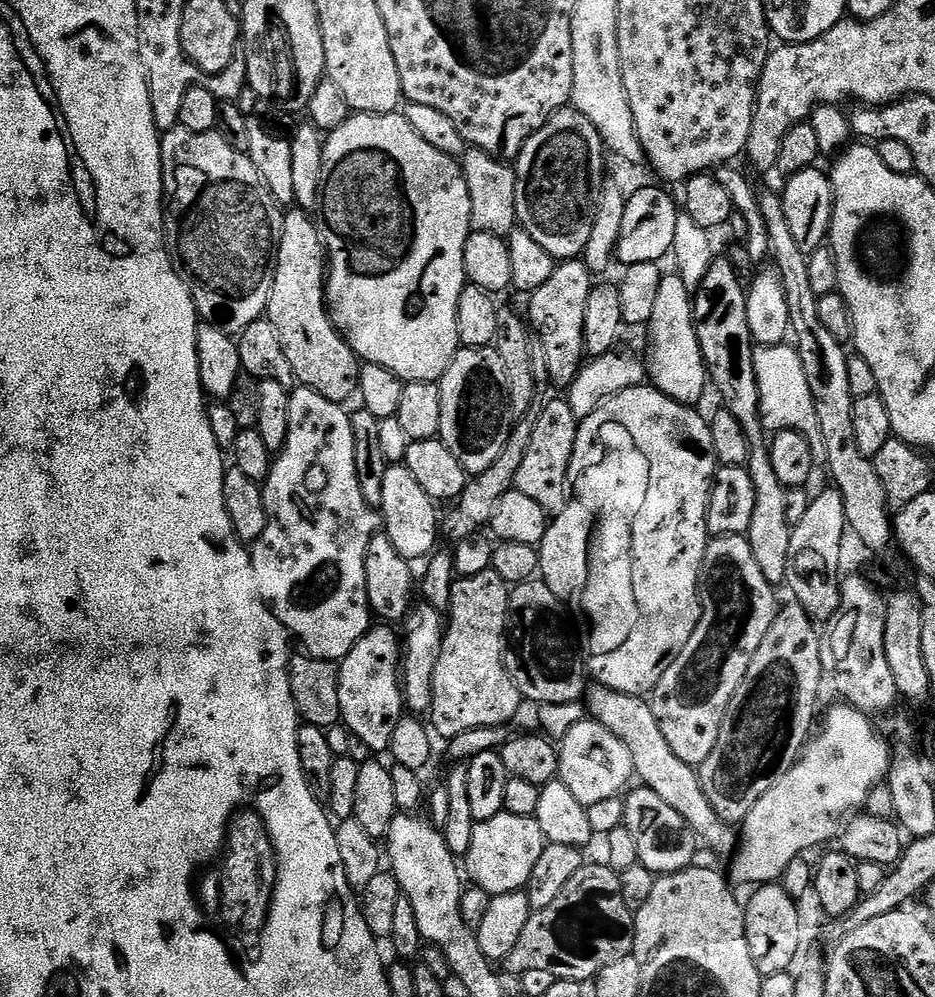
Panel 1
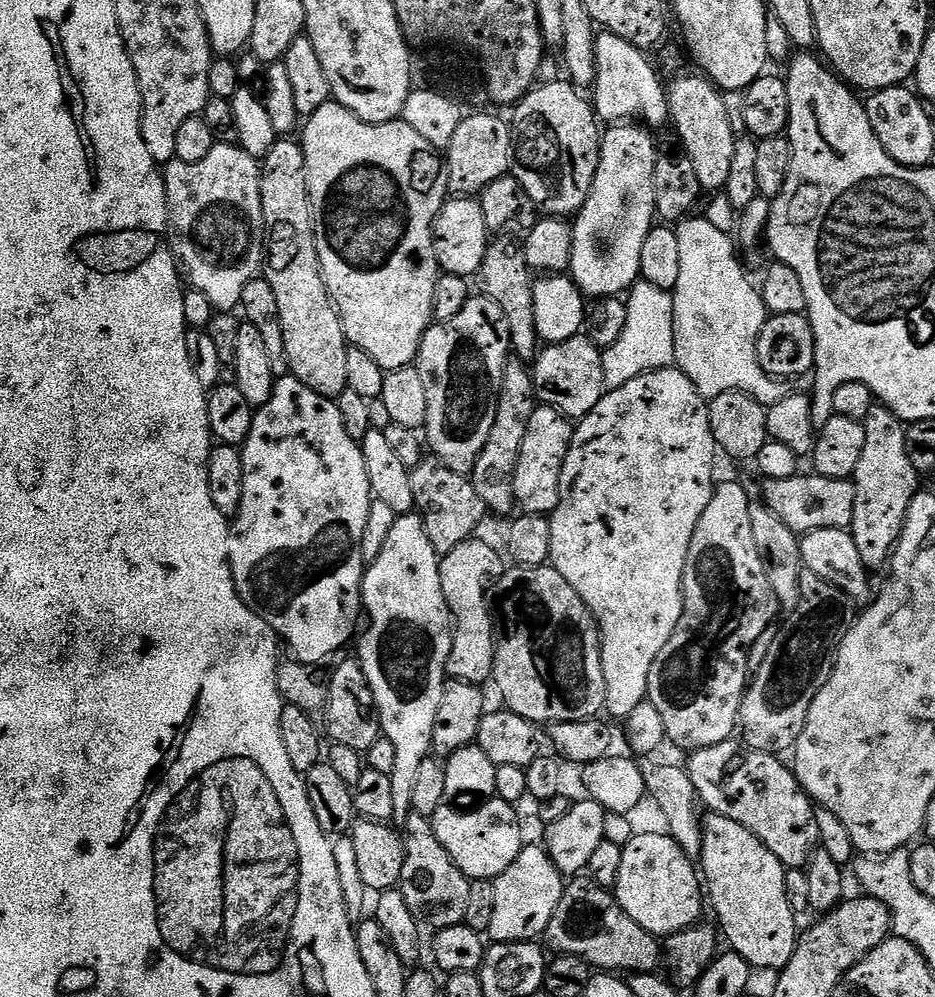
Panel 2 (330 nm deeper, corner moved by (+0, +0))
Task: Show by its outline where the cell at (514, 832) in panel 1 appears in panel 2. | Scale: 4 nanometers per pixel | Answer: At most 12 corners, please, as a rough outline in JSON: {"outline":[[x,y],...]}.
{"outline":[[493,798],[441,806],[438,842],[471,881],[495,881],[526,846],[516,811]]}

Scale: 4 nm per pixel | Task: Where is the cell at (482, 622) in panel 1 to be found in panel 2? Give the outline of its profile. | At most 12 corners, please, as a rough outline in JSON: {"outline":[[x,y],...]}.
{"outline":[[484,540],[443,553],[452,611],[447,675],[493,679],[497,633],[488,599],[506,560]]}

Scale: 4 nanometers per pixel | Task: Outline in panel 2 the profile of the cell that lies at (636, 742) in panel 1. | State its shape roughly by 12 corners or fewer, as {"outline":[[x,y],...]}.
{"outline":[[708,812],[698,868],[727,947],[785,968],[798,916],[783,862]]}

